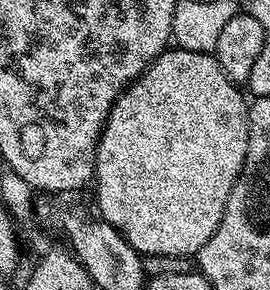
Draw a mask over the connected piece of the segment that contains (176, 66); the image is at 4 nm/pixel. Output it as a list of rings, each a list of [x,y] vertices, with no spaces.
[[[167,49],[134,83],[130,83],[115,101],[105,122],[105,128],[101,131],[95,157],[93,177],[95,188],[97,187],[97,207],[101,210],[100,218],[112,225],[137,250],[138,255],[142,257],[151,255],[193,257],[203,249],[203,245],[207,245],[207,241],[211,241],[211,233],[219,229],[219,221],[223,221],[223,209],[227,209],[227,197],[231,197],[231,189],[235,189],[235,181],[247,157],[249,103],[243,91],[243,96],[241,96],[241,91],[242,88],[231,82],[227,73],[223,73],[216,54]]]

